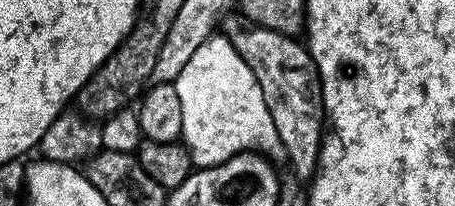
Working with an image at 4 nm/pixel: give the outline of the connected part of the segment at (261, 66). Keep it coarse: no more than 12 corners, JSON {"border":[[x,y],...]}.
{"border":[[227,22],[309,181],[324,139],[322,85],[301,39]]}

